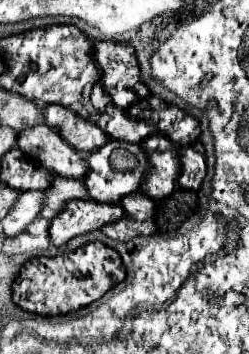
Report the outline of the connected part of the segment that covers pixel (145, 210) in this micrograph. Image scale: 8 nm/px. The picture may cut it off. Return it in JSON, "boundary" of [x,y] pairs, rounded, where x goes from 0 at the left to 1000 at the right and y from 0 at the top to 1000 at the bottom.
{"boundary":[[[566,540],[502,551],[478,579],[502,596],[502,613],[462,624],[462,630],[430,630],[406,641],[406,653],[470,681],[526,681],[534,669],[558,664],[614,664],[631,658],[622,641],[622,568],[598,562],[590,551],[574,551]]]}

